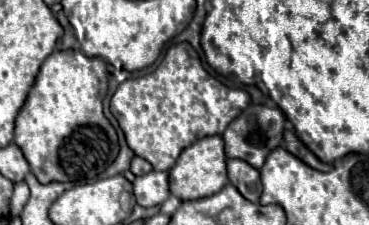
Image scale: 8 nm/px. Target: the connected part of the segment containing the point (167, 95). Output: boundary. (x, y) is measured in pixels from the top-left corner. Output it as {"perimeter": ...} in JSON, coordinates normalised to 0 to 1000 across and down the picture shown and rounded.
{"perimeter":[[[472,196],[455,213],[444,267],[434,293],[385,347],[369,356],[341,356],[320,382],[298,444],[298,498],[314,516],[347,649],[363,667],[369,693],[401,711],[417,756],[461,756],[482,702],[482,684],[515,649],[526,622],[547,604],[596,604],[612,560],[678,462],[678,427],[667,400],[634,400],[607,382],[596,356],[569,338],[553,293],[542,284],[537,231],[509,196]]]}

